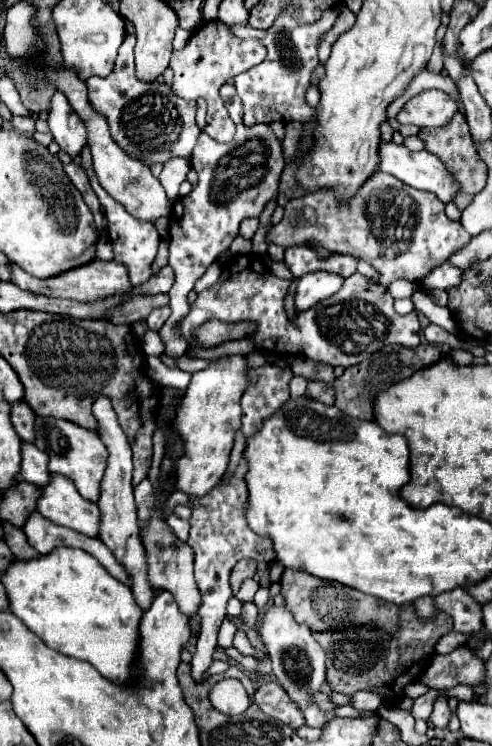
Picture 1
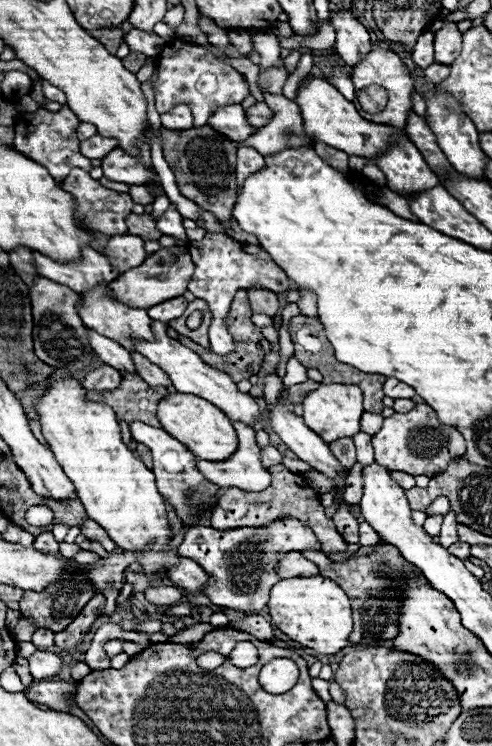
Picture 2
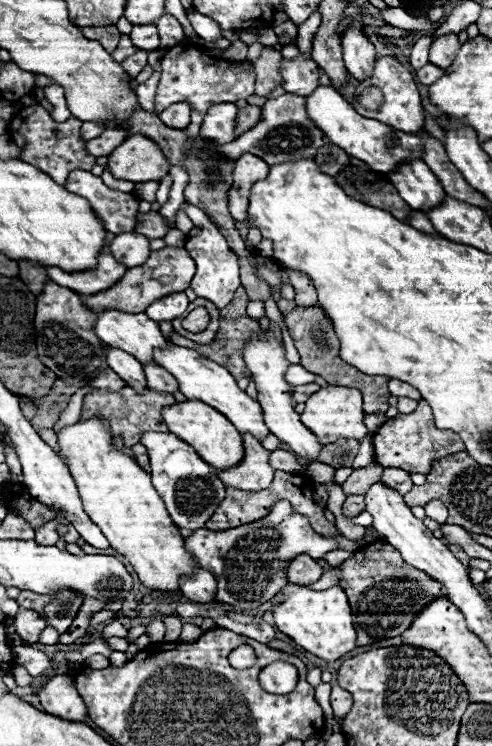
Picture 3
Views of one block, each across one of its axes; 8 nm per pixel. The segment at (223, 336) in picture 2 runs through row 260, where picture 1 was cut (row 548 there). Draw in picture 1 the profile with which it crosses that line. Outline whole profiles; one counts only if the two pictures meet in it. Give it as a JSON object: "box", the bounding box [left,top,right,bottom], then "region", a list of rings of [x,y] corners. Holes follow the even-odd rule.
{"box":[188,456,276,682],"region":[[[242,456],[240,464],[232,470],[230,478],[226,482],[220,482],[218,488],[208,492],[208,496],[202,496],[200,500],[190,498],[190,508],[192,508],[192,518],[190,518],[190,538],[188,544],[194,550],[194,574],[196,574],[196,584],[202,594],[202,606],[200,606],[200,634],[198,634],[198,644],[196,652],[192,658],[192,676],[194,680],[202,682],[204,672],[212,664],[212,654],[216,648],[216,636],[222,620],[226,618],[226,604],[234,596],[230,588],[230,572],[236,566],[238,560],[242,558],[252,558],[252,560],[266,560],[274,562],[276,554],[272,548],[272,540],[268,536],[260,536],[248,528],[246,522],[246,508],[248,508],[248,490],[244,484],[246,476],[246,460]]]}

